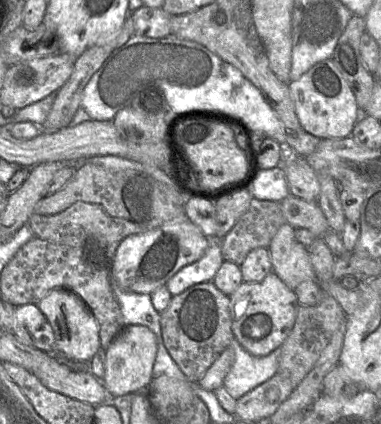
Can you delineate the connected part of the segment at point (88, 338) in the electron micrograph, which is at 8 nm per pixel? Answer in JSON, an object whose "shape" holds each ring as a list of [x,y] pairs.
{"shape":[[[54,289],[41,299],[37,306],[52,326],[55,336],[55,351],[77,362],[90,362],[101,348],[99,325],[82,299],[66,289]]]}

